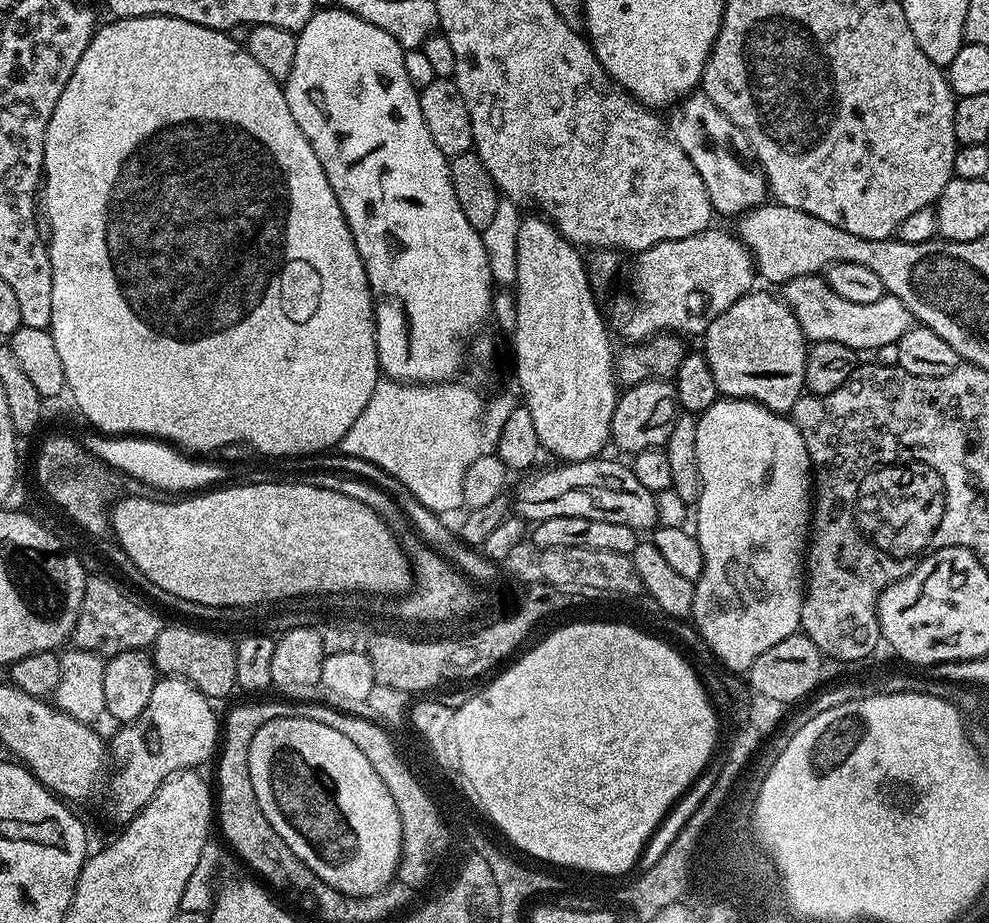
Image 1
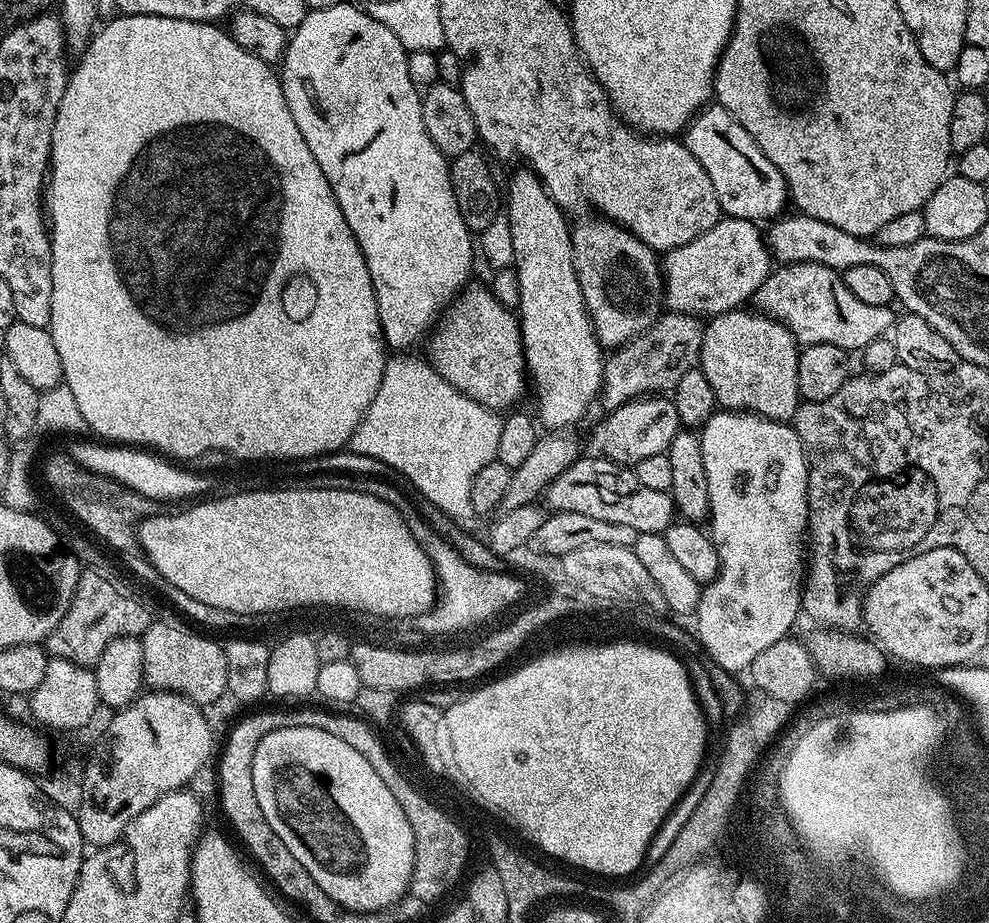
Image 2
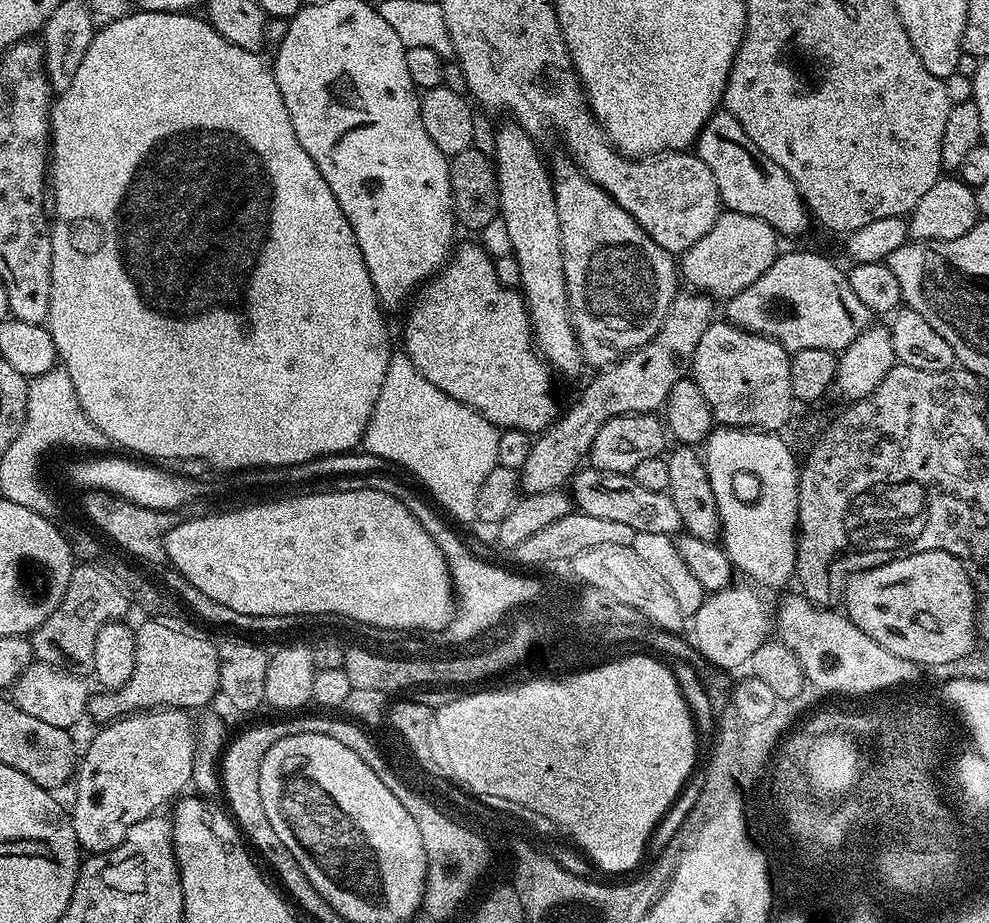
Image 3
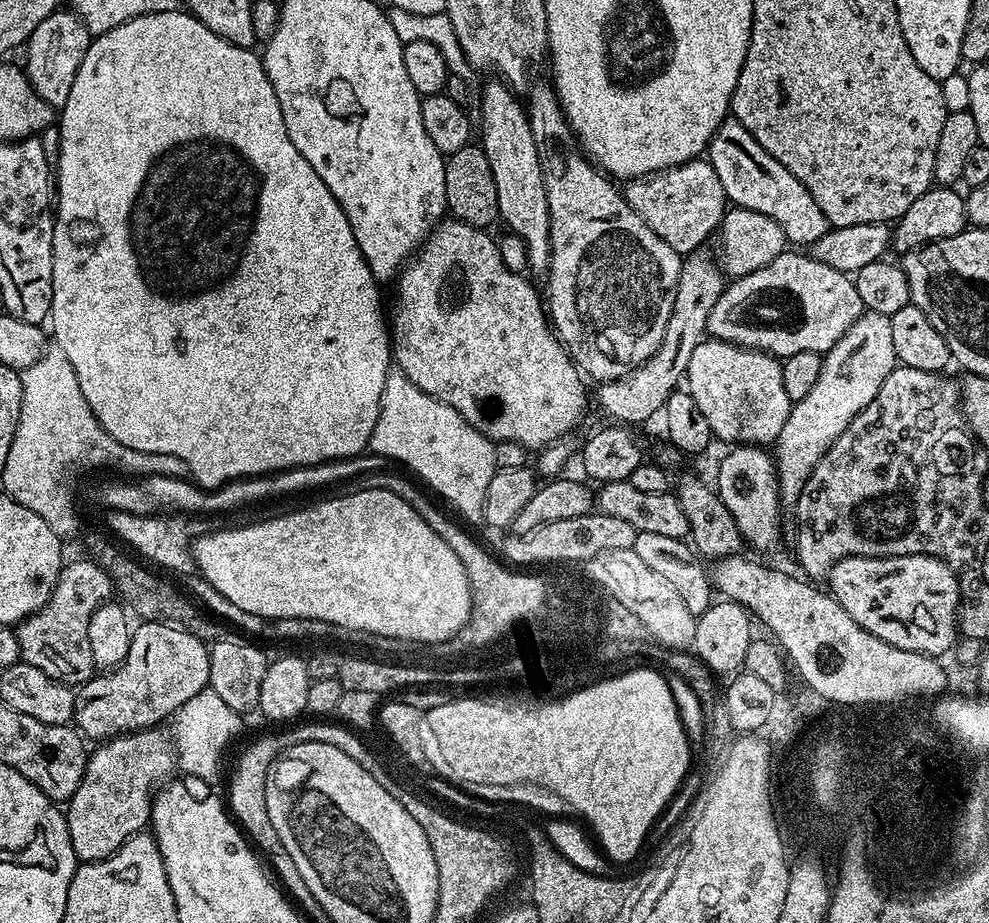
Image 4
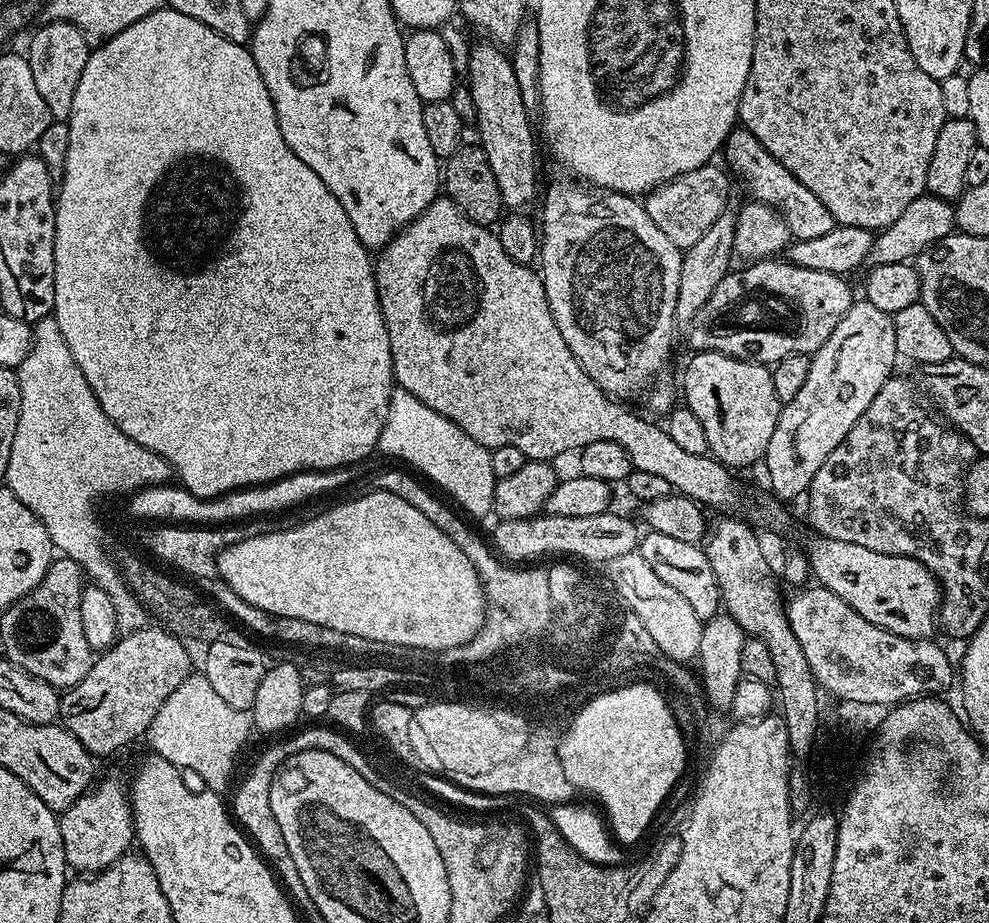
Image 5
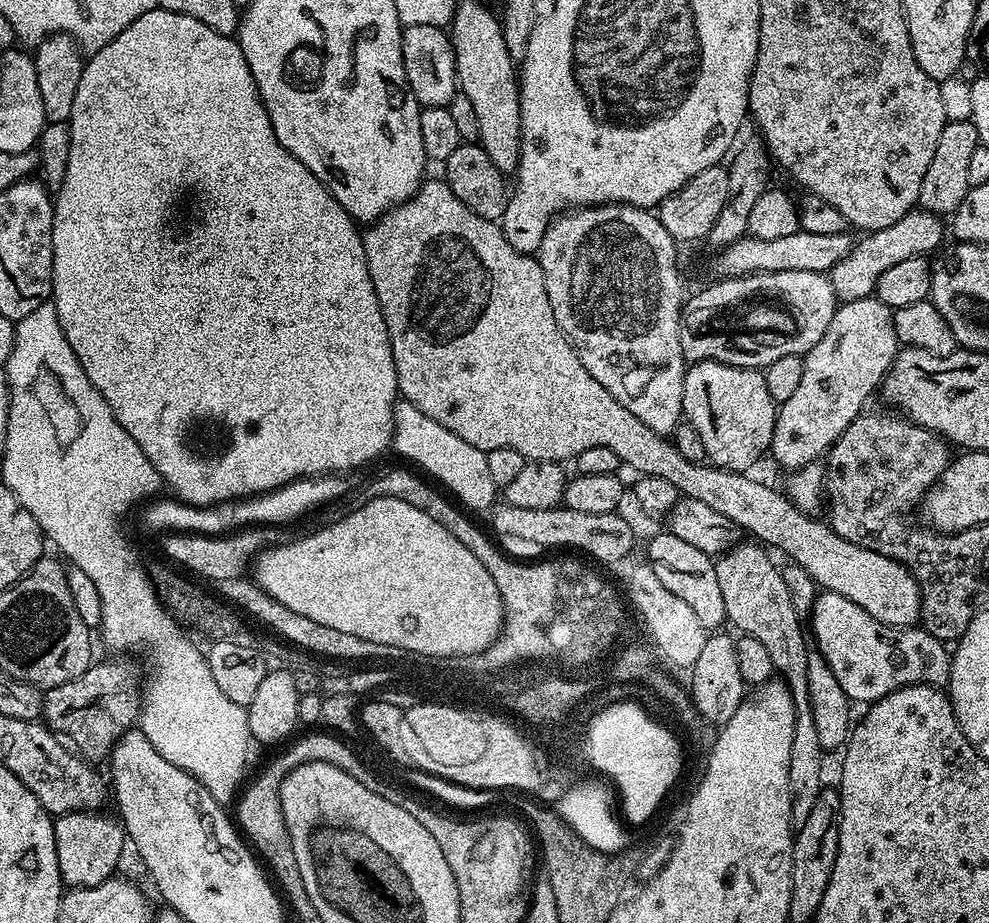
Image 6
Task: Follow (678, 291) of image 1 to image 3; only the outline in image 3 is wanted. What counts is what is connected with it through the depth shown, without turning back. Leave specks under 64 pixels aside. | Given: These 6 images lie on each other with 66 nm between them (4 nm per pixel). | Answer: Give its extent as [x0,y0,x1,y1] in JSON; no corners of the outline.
[678,211,778,302]

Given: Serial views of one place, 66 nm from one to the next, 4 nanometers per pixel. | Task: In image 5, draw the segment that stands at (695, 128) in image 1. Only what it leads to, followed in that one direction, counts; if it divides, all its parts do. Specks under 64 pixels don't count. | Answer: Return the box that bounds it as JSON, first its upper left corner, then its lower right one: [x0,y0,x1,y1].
[722,126,836,240]

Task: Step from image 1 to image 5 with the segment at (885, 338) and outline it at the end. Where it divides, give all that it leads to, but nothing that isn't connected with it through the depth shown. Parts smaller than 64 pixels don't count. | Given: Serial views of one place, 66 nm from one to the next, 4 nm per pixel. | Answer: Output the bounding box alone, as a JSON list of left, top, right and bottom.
[687,258,854,366]

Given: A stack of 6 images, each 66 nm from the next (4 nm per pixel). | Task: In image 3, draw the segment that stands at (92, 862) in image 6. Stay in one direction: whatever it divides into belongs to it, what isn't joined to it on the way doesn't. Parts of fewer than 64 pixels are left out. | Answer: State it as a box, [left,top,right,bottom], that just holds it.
[70,708,198,854]

